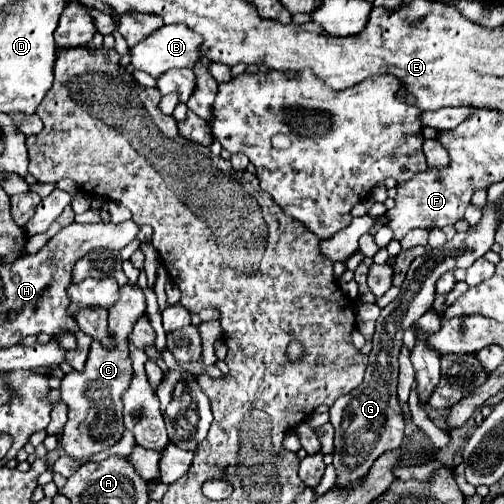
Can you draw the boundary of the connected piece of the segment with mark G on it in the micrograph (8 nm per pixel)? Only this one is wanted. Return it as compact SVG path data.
M495 206L485 208L483 218L477 226L469 228L467 232L457 232L453 240L445 246L425 252L411 262L411 268L401 284L399 296L381 310L377 318L377 332L373 338L373 350L369 354L369 366L365 380L353 392L341 396L331 408L331 424L335 428L335 452L333 452L333 466L337 468L337 482L339 486L359 484L365 478L371 462L393 448L399 448L405 438L405 416L401 404L397 400L397 356L403 344L403 330L413 326L417 318L421 318L435 300L435 282L441 274L455 270L457 266L469 268L477 258L481 258L487 250L491 250L493 234L495 234Z

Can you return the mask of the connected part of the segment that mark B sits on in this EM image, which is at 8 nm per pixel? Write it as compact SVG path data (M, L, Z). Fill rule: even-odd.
M185 24L161 26L131 50L131 66L159 78L171 68L191 68L199 60L199 34Z

